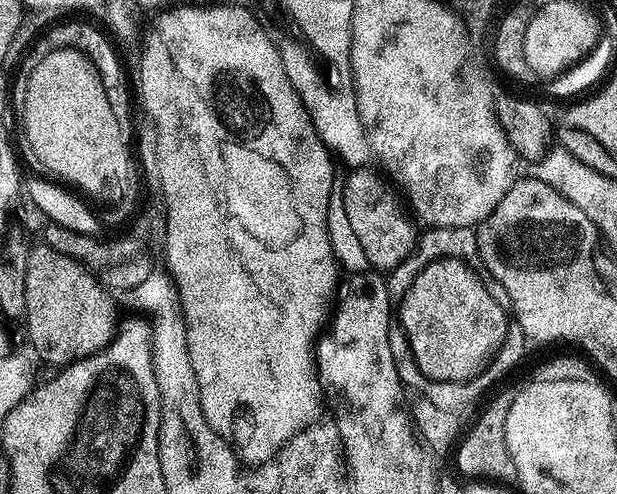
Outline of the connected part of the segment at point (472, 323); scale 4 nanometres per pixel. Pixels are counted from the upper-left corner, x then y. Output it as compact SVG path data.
M442 258L431 262L425 269L429 272L429 314L433 318L439 314L439 324L437 328L431 328L435 330L433 336L413 336L415 344L408 344L407 352L413 355L412 363L428 380L442 380L452 384L473 380L493 363L493 357L503 346L505 335L511 327L510 313L497 296L487 294L482 277L464 259Z

